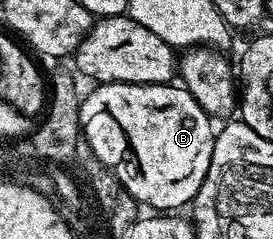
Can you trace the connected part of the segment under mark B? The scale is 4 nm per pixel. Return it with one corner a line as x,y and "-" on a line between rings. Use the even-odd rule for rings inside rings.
104,82
93,87
94,91
90,95
83,97
80,102
80,120
82,121
82,132
85,133
92,129
92,124
96,121
94,110
107,110
109,121
115,122
124,130
127,137
129,150
126,154
126,159
117,171
116,177
122,183
122,187
130,193
139,203
151,206
151,211
154,212
178,212
181,206
189,207
193,203
194,197
200,192
200,184
204,184
206,173
208,172
208,164
212,160
212,148
214,147
214,136
216,133
215,127
210,127
212,123
211,115
205,114
200,108
200,104
196,104
196,100
178,84
163,84
161,86
145,86
139,82

